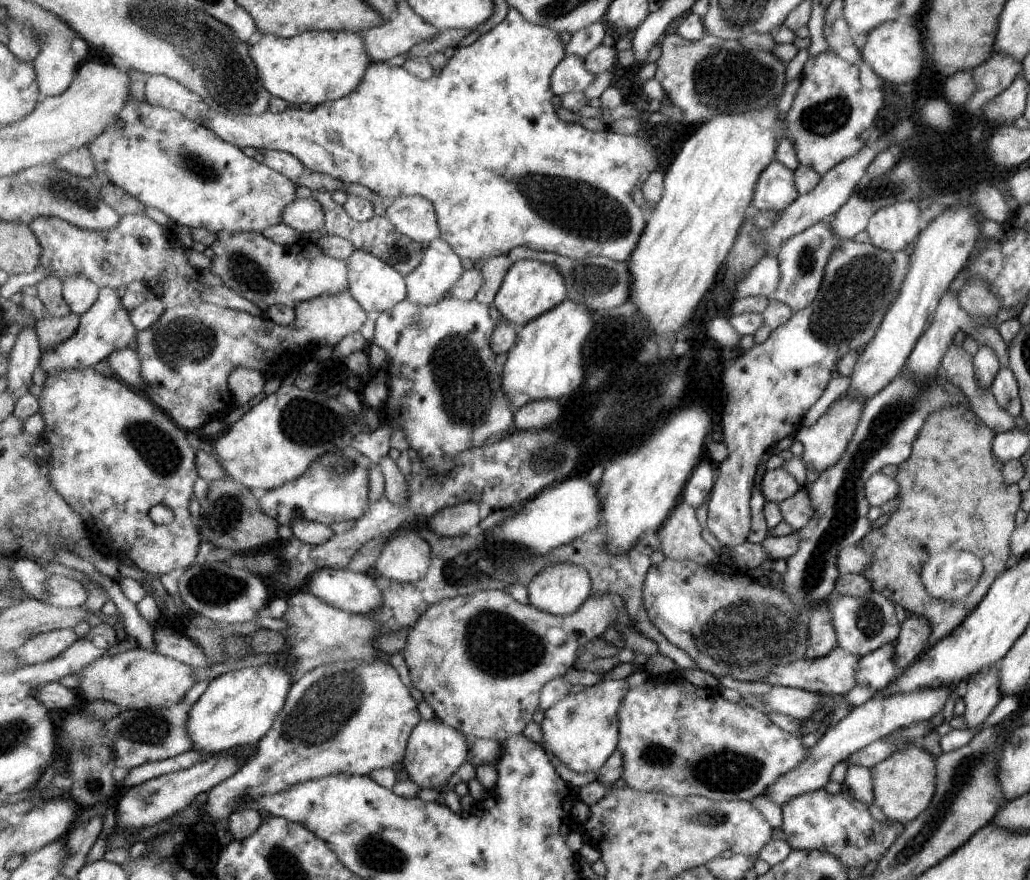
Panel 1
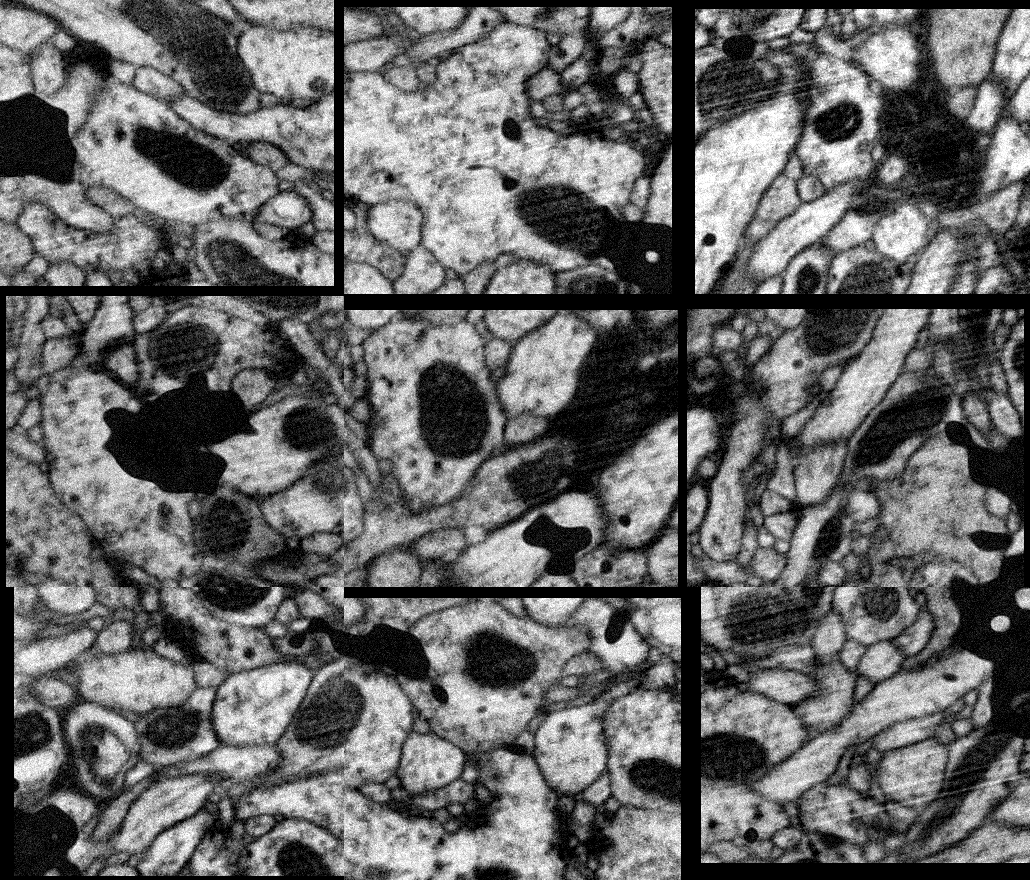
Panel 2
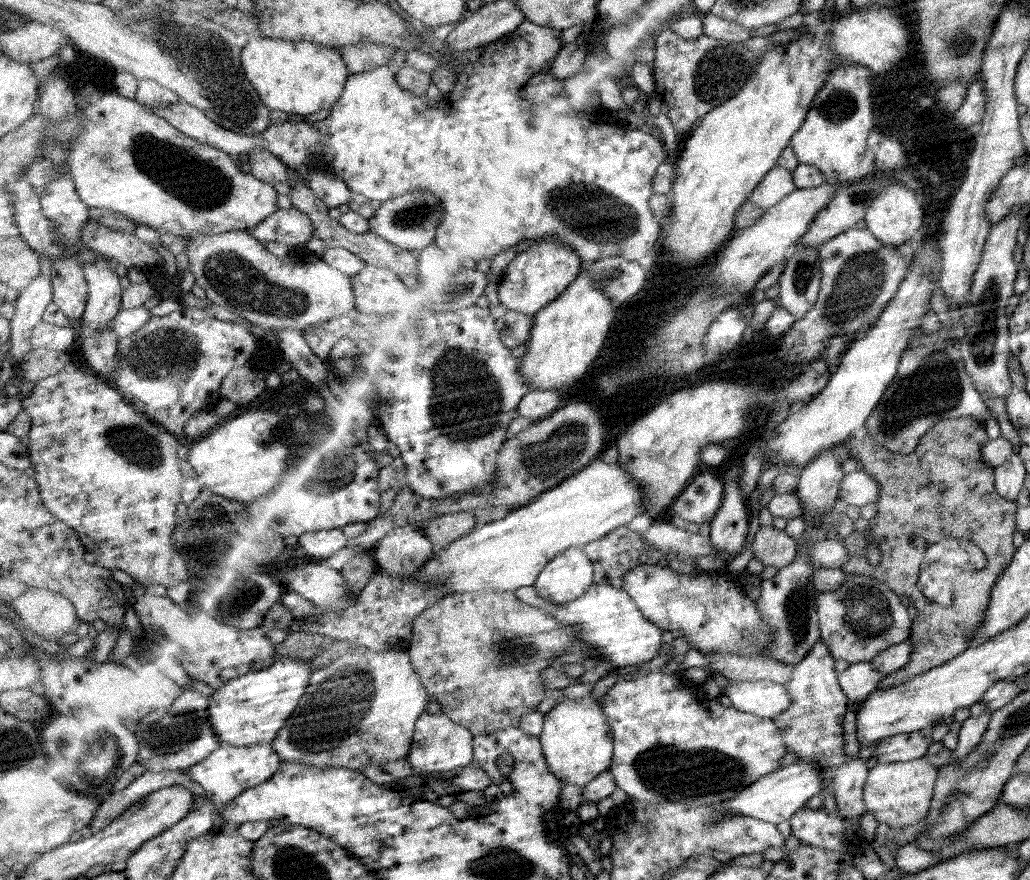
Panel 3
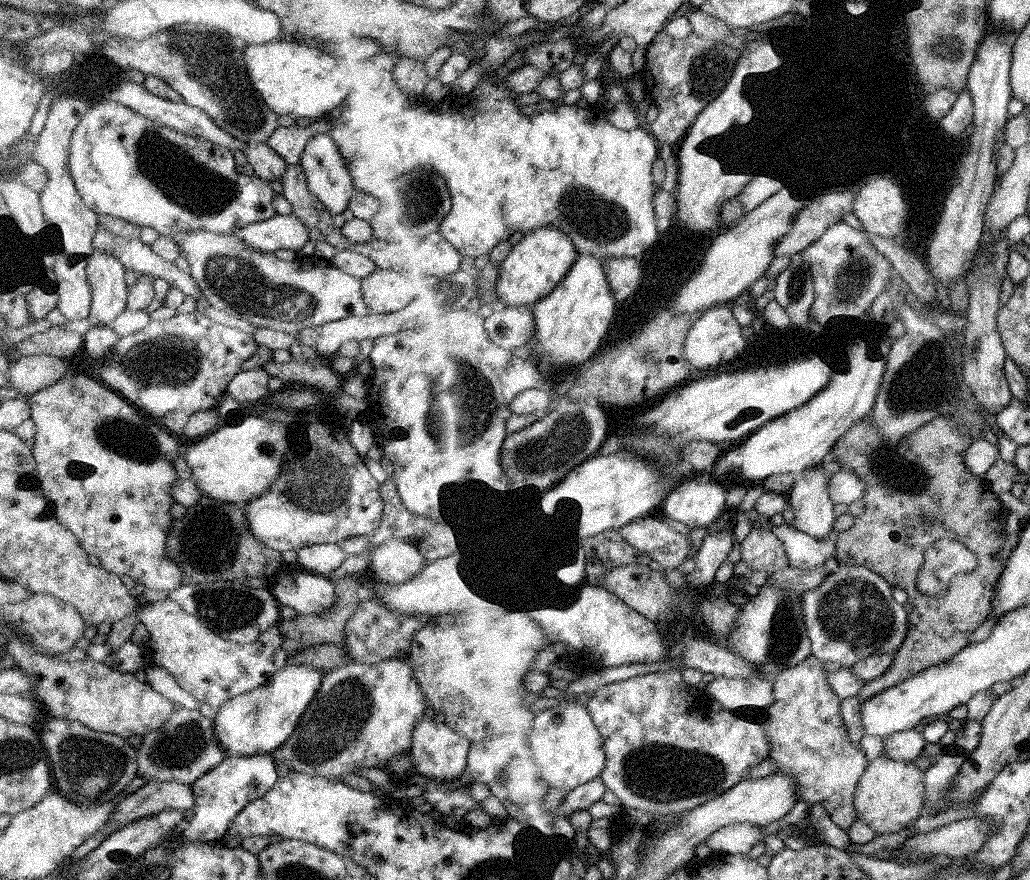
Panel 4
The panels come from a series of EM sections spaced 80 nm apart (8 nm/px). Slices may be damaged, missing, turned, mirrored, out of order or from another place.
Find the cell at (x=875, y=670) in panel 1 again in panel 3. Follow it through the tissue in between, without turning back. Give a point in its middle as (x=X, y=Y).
(x=858, y=680)

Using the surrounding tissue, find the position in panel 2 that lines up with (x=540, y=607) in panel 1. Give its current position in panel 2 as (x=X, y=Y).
(x=534, y=618)

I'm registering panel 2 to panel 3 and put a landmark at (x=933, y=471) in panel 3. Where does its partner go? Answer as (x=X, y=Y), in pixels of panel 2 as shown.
(x=922, y=491)

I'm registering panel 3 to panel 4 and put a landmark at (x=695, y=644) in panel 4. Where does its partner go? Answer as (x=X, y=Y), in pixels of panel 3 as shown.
(x=701, y=646)

